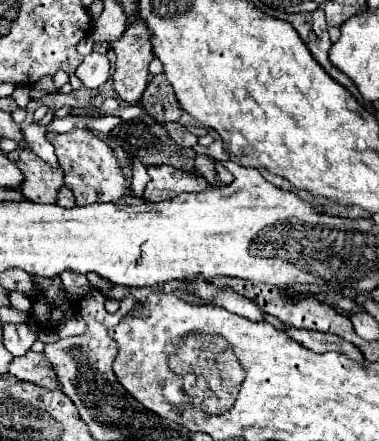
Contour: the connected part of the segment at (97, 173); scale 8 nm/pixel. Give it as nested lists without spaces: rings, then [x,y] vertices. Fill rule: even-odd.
[[[74,129],[70,133],[46,133],[48,141],[56,149],[60,167],[64,169],[64,185],[74,191],[76,205],[90,205],[96,201],[118,203],[126,193],[126,179],[114,157],[114,151],[100,139],[96,139],[88,129]]]

